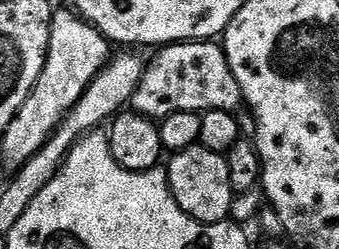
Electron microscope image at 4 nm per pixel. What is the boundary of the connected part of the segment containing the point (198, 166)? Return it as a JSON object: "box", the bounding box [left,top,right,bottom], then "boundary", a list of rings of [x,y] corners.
{"box":[166,144,234,227],"boundary":[[[197,144],[175,151],[167,159],[166,169],[168,187],[172,189],[174,200],[178,200],[182,212],[186,212],[205,227],[213,226],[216,222],[229,221],[234,191],[230,184],[230,168],[225,155],[210,152],[205,146]]]}

